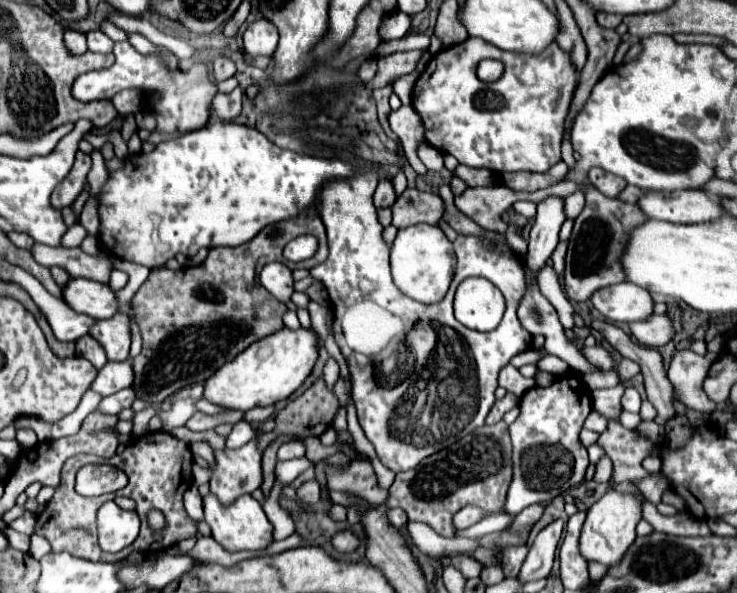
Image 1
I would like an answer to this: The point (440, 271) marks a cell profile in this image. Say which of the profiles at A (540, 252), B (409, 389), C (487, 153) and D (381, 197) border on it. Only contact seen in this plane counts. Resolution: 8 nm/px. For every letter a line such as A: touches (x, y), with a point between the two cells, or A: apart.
A: apart
B: touches (411, 297)
C: apart
D: apart

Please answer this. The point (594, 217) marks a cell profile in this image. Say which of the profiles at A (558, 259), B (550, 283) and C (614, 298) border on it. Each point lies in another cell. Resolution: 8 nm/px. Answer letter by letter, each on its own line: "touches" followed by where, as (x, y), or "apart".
A: touches (565, 261)
B: touches (567, 296)
C: touches (607, 285)

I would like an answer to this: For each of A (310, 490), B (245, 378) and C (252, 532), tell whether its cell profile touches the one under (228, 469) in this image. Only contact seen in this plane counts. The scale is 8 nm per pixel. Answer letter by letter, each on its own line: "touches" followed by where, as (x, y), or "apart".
A: apart
B: apart
C: touches (226, 502)

